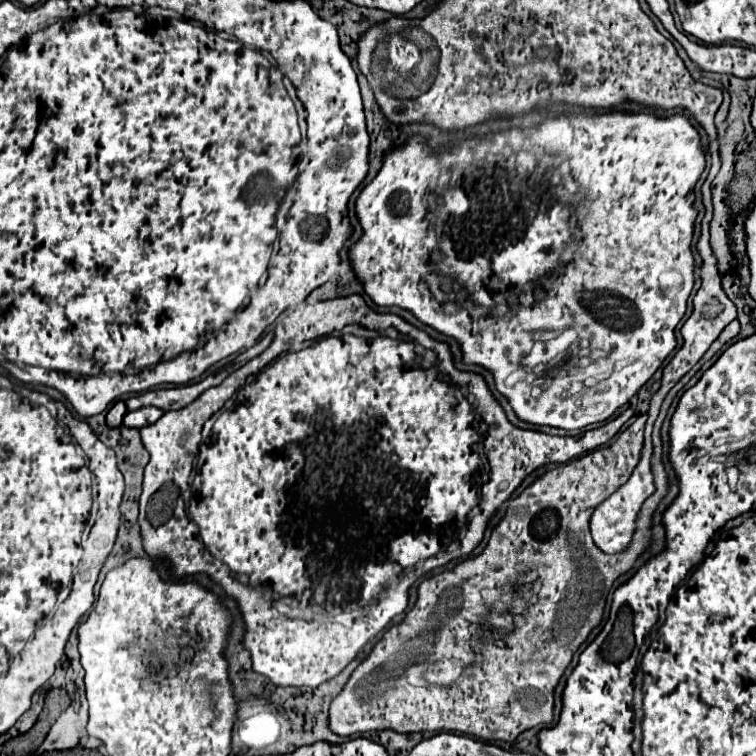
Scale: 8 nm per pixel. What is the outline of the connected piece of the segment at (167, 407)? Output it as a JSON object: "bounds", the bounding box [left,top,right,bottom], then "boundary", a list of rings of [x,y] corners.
{"bounds":[125,361,235,411],"boundary":[[[235,361],[218,370],[214,375],[205,377],[199,383],[193,385],[183,385],[183,387],[171,387],[171,389],[155,389],[155,391],[147,391],[143,395],[135,395],[131,399],[125,401],[127,411],[135,411],[141,407],[157,407],[163,411],[171,411],[171,409],[181,409],[185,405],[189,405],[199,393],[203,393],[209,387],[217,386],[232,372]]]}

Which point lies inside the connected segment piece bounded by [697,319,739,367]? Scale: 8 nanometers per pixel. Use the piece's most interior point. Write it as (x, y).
(732, 329)

